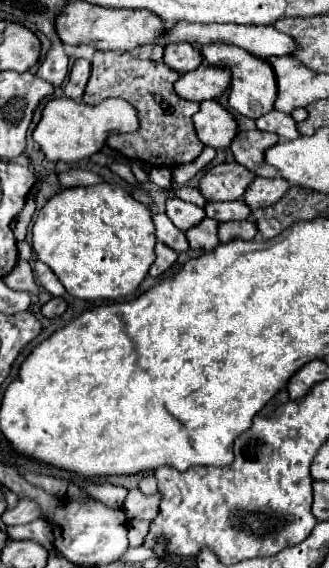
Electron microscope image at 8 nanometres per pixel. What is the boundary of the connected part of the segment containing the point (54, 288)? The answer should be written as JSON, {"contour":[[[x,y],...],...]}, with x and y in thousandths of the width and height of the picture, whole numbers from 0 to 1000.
{"contour":[[[109,458],[103,479],[109,479],[109,489],[116,489],[122,504],[128,504],[146,518],[158,518],[158,521],[188,521],[188,518],[195,518],[195,507],[182,504],[182,493],[170,489],[170,482],[164,482],[140,465],[128,465],[128,461]]]}

